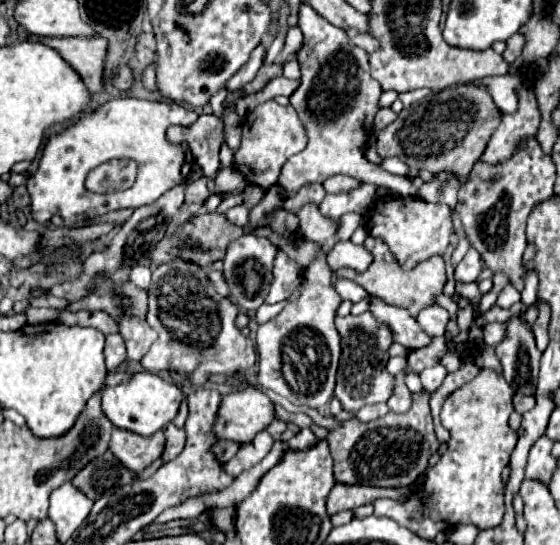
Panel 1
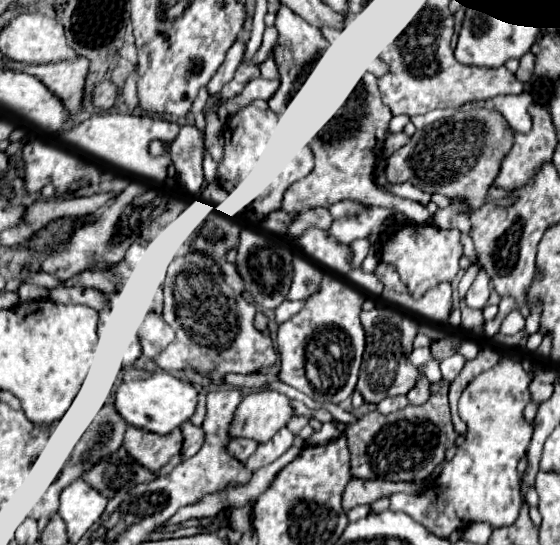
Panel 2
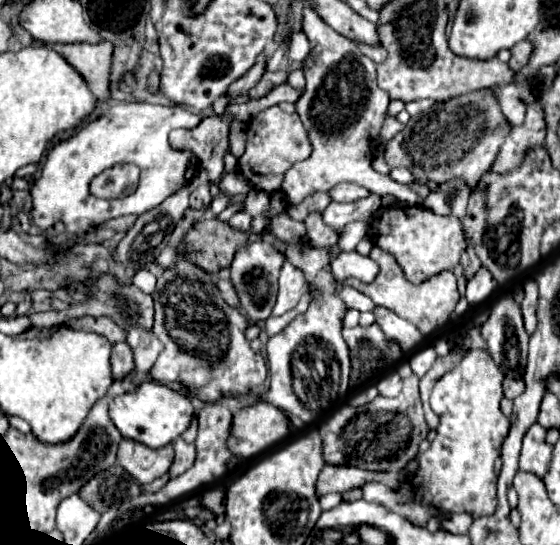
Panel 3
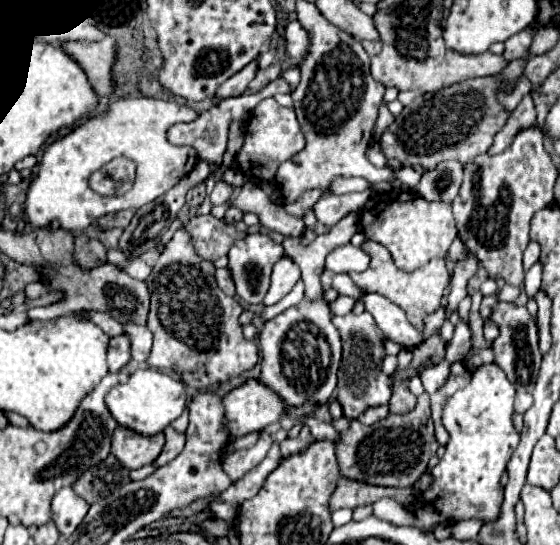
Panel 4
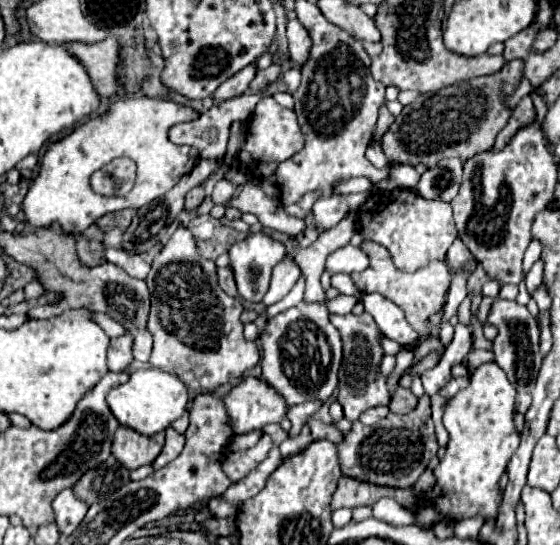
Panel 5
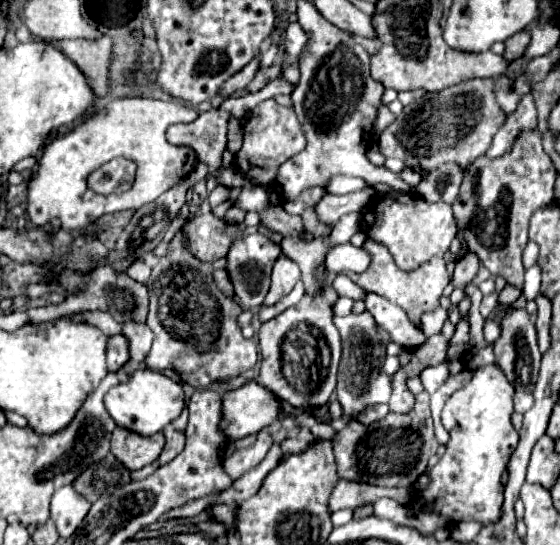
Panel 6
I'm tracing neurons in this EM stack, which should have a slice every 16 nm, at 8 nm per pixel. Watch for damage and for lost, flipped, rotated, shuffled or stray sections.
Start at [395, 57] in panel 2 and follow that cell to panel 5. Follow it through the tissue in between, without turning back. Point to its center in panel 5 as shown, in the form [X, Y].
[414, 57]

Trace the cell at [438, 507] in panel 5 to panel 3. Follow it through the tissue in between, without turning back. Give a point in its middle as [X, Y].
[458, 474]

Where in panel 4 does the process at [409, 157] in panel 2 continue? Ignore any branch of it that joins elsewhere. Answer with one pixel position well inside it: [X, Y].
[460, 122]

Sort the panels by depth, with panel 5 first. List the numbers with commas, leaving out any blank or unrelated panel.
5, 4, 6, 3, 1, 2

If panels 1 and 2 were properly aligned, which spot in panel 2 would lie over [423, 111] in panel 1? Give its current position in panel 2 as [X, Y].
[436, 134]

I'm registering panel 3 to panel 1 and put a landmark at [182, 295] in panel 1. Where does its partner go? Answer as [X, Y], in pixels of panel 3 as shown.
[189, 305]

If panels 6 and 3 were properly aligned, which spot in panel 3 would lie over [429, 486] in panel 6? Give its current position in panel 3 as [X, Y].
[420, 472]

